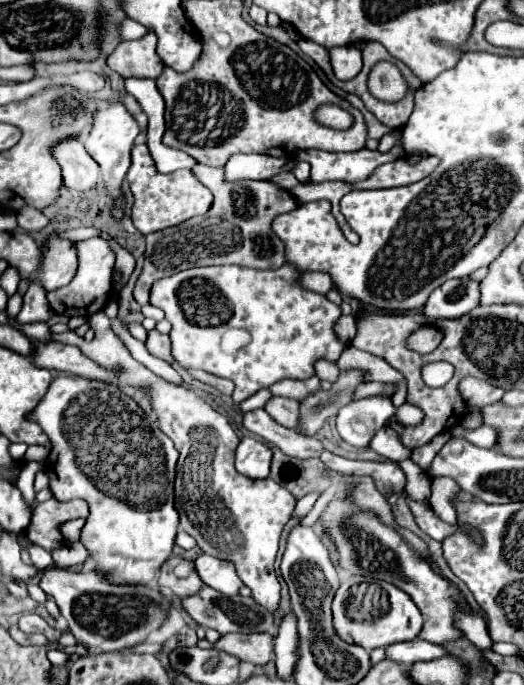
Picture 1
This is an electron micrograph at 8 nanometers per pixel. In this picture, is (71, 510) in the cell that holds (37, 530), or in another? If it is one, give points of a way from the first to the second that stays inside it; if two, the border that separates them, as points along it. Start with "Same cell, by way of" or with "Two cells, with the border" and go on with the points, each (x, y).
Same cell, by way of (52, 515)

